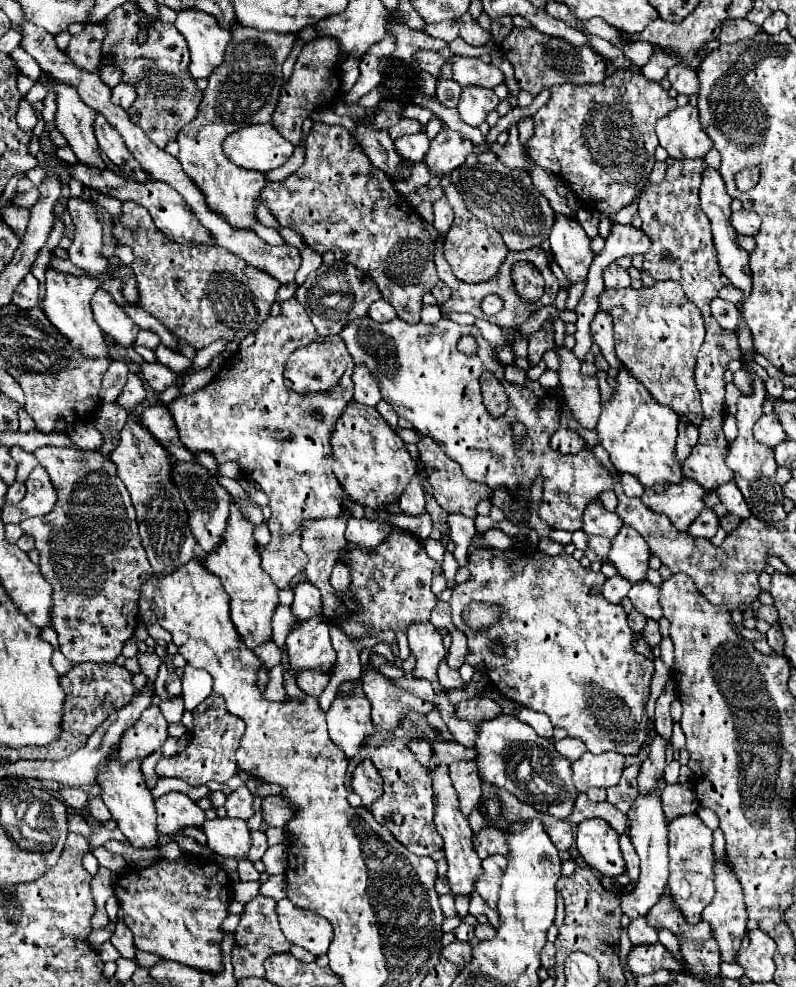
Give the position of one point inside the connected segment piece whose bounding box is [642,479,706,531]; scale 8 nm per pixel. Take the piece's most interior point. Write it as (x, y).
(682, 502)

